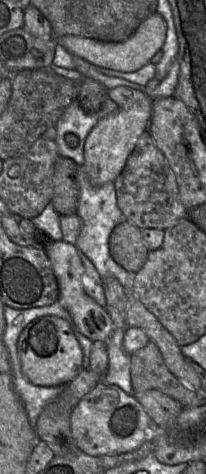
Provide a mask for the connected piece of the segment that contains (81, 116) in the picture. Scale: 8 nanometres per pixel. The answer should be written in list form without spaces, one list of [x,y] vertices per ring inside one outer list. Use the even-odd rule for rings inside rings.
[[[109,98],[104,101],[101,109],[93,114],[85,112],[78,100],[71,103],[56,124],[55,142],[60,157],[71,159],[77,166],[82,166],[84,164],[84,145],[88,134],[100,120],[119,110],[116,103]],[[68,134],[78,137],[79,145],[76,148],[70,148],[66,144],[65,139]]]

